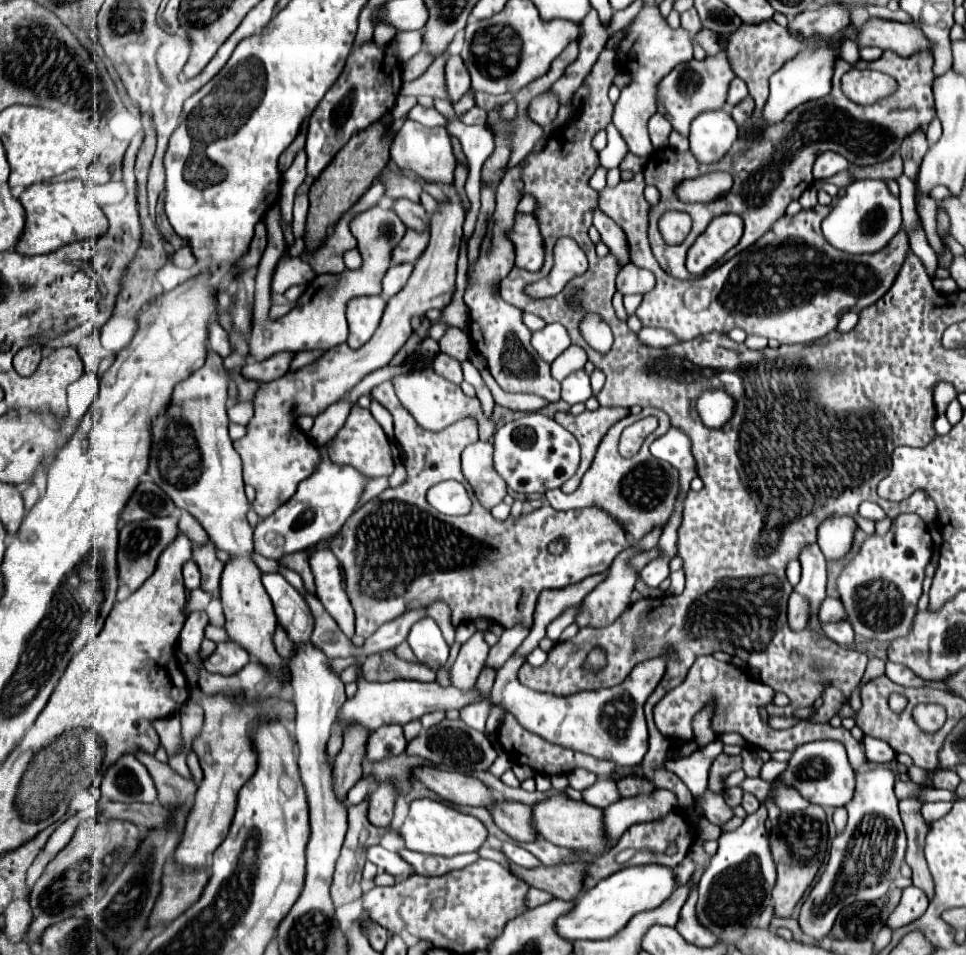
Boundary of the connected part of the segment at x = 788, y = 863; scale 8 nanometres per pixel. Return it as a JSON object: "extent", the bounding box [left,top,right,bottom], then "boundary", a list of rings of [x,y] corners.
{"extent":[769,805,827,917],"boundary":[[[809,805],[805,811],[781,813],[775,827],[769,831],[769,847],[777,865],[777,883],[773,887],[775,917],[791,917],[795,905],[801,901],[807,887],[813,883],[827,851],[827,823],[825,811],[819,805]]]}

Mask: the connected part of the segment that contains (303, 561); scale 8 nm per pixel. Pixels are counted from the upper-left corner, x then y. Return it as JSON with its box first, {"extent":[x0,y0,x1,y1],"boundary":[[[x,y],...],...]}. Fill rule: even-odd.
{"extent":[279,551,317,595],"boundary":[[[299,551],[295,555],[287,555],[279,563],[285,565],[285,567],[289,567],[289,569],[293,569],[293,571],[297,571],[301,575],[301,579],[303,579],[305,589],[311,595],[317,595],[317,591],[315,591],[315,577],[313,577],[313,571],[309,567],[309,555],[307,555],[307,551]]]}

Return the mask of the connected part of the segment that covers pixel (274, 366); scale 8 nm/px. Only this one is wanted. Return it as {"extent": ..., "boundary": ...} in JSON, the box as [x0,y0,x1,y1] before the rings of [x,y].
{"extent":[241,353,293,383],"boundary":[[[277,353],[265,361],[249,361],[247,367],[241,369],[241,375],[247,377],[249,381],[256,380],[261,383],[269,383],[273,379],[279,379],[285,375],[285,371],[289,369],[289,363],[293,359],[293,353]]]}

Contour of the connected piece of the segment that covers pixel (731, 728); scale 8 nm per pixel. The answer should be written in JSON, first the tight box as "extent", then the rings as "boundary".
{"extent":[655,655,867,771],"boundary":[[[711,655],[699,657],[693,667],[689,669],[685,681],[671,689],[665,699],[661,699],[655,709],[655,725],[657,729],[667,737],[667,739],[679,739],[679,741],[693,741],[695,733],[693,733],[693,717],[705,709],[707,705],[713,705],[713,719],[711,719],[711,729],[715,733],[739,733],[747,743],[755,745],[755,747],[763,747],[765,751],[793,751],[795,747],[809,743],[809,741],[817,741],[817,739],[837,739],[845,745],[847,755],[849,755],[849,763],[853,767],[853,771],[859,771],[863,765],[867,765],[867,757],[863,753],[861,743],[843,727],[833,729],[829,723],[809,723],[809,721],[801,721],[791,729],[781,729],[781,731],[773,731],[767,721],[765,721],[765,705],[773,701],[775,691],[771,687],[767,687],[761,681],[751,679],[741,667],[733,665],[733,663],[723,663],[717,661]]]}

